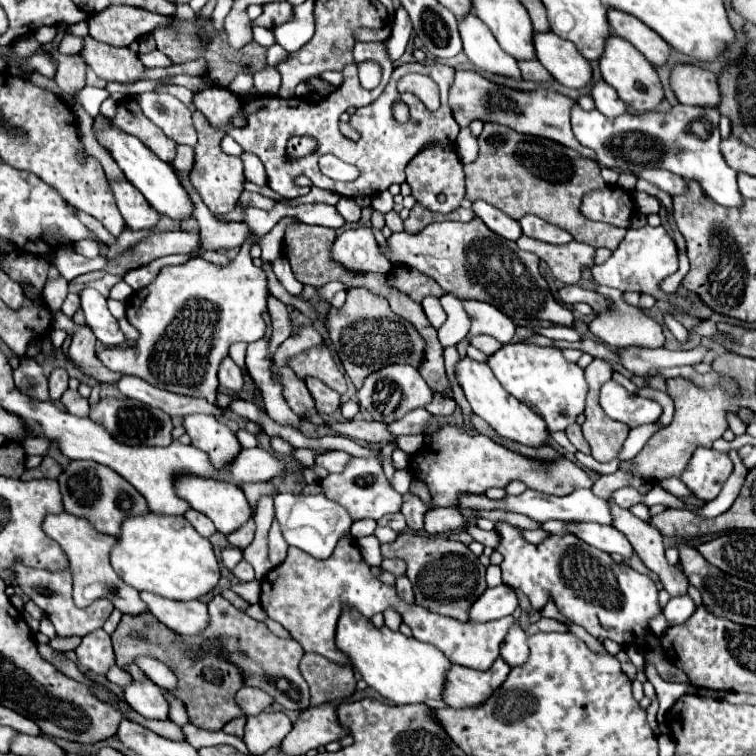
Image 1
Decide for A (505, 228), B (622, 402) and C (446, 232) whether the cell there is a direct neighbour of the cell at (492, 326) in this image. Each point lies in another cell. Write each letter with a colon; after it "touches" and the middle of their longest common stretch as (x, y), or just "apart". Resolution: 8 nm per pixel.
A: apart
B: apart
C: touches (494, 306)

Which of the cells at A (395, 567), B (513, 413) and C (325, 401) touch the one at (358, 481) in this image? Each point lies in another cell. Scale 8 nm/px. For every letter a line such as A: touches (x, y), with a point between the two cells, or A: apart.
A: apart
B: apart
C: apart

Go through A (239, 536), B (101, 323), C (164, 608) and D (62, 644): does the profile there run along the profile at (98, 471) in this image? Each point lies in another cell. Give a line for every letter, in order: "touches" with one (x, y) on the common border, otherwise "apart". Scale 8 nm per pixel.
A: apart
B: apart
C: apart
D: apart

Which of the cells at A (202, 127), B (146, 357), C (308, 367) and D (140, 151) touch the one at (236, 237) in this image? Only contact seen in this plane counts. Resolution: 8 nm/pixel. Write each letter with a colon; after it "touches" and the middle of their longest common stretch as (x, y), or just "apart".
A: touches (200, 197)
B: touches (248, 231)
C: apart
D: touches (188, 194)

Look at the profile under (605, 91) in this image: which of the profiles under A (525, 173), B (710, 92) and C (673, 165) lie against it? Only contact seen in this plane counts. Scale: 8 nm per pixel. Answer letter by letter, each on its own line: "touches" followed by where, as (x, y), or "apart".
A: apart
B: apart
C: touches (609, 118)

